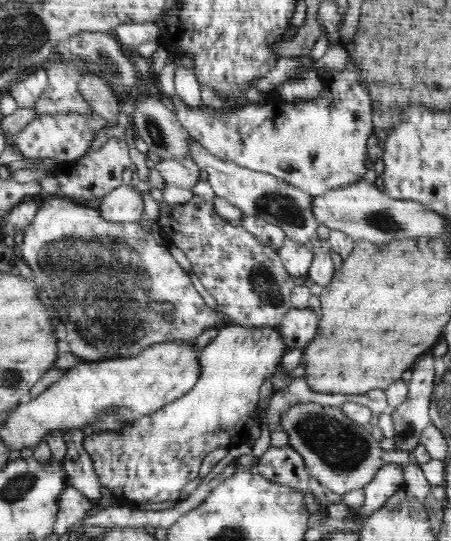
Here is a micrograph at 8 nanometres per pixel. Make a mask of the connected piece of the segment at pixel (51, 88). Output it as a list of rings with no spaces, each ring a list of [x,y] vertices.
[[[60,59],[50,61],[45,67],[48,83],[44,93],[34,105],[37,117],[40,115],[92,115],[93,110],[79,92],[77,85],[82,71],[79,62],[66,63]]]

